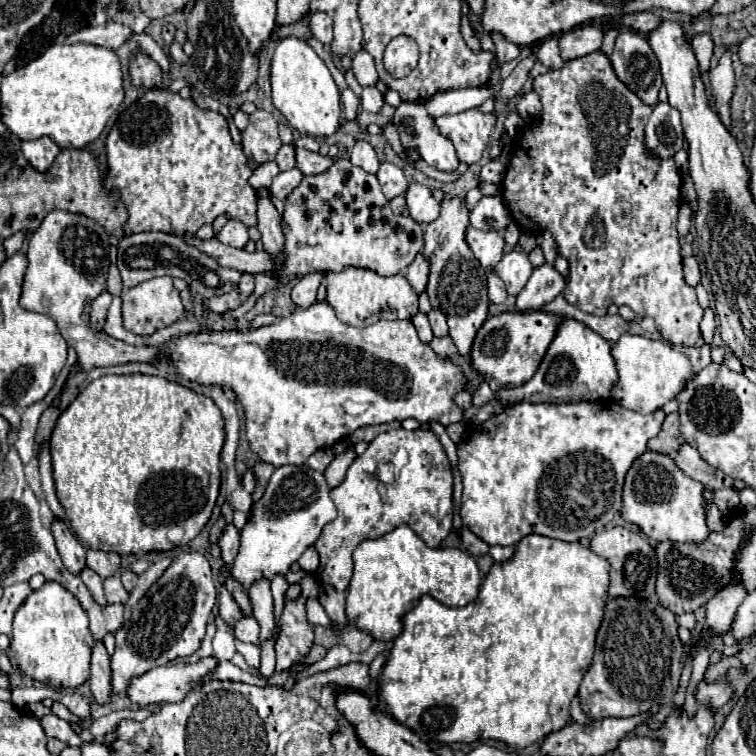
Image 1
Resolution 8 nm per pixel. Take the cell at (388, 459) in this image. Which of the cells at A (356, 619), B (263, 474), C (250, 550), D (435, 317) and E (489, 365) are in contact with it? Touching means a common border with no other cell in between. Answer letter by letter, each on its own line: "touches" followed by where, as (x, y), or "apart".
A: touches (380, 537)
B: apart
C: touches (329, 521)
D: apart
E: apart

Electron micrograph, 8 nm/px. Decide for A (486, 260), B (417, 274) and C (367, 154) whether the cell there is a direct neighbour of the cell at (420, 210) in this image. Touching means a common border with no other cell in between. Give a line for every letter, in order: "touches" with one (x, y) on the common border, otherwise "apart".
A: apart
B: apart
C: apart

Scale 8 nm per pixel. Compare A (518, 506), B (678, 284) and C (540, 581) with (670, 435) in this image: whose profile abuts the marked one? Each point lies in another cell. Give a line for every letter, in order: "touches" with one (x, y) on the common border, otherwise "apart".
A: touches (656, 434)
B: apart
C: apart

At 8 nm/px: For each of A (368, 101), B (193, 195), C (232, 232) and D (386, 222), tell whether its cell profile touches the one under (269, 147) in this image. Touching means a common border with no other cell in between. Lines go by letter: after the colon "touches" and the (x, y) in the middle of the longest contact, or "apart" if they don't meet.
A: apart
B: touches (244, 152)
C: apart
D: apart

